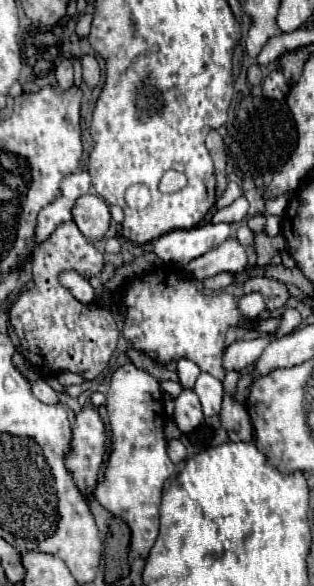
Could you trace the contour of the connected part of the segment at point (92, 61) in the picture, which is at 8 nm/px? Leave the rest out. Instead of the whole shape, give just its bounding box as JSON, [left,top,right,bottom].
[82,55,100,87]

